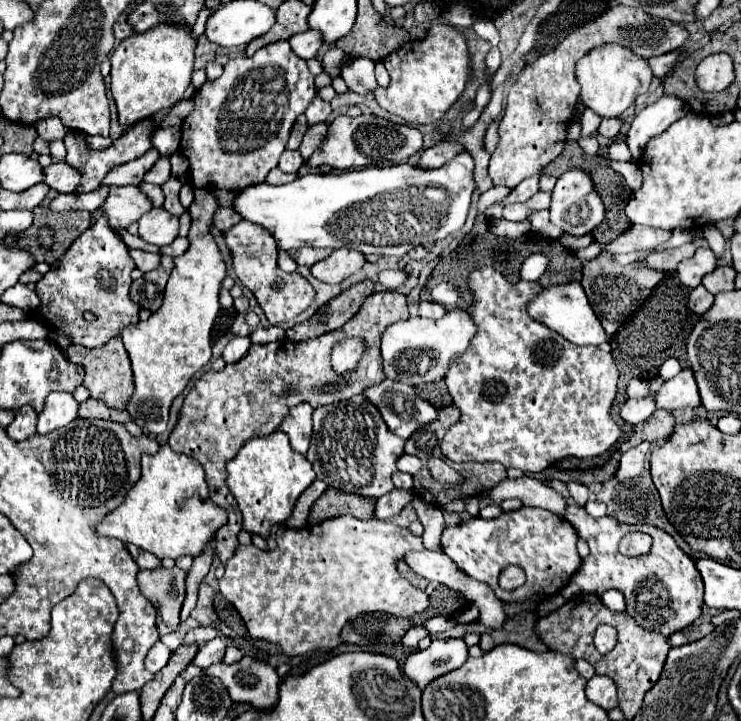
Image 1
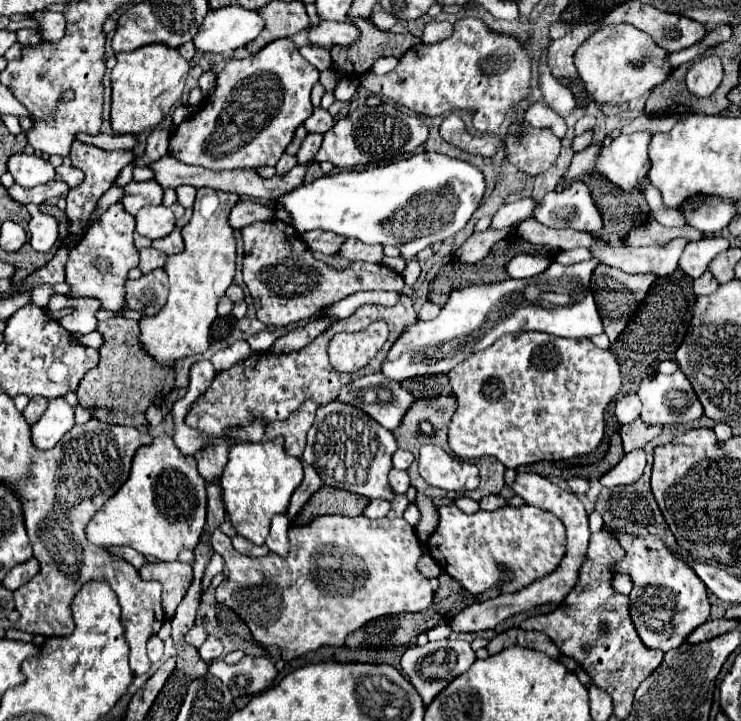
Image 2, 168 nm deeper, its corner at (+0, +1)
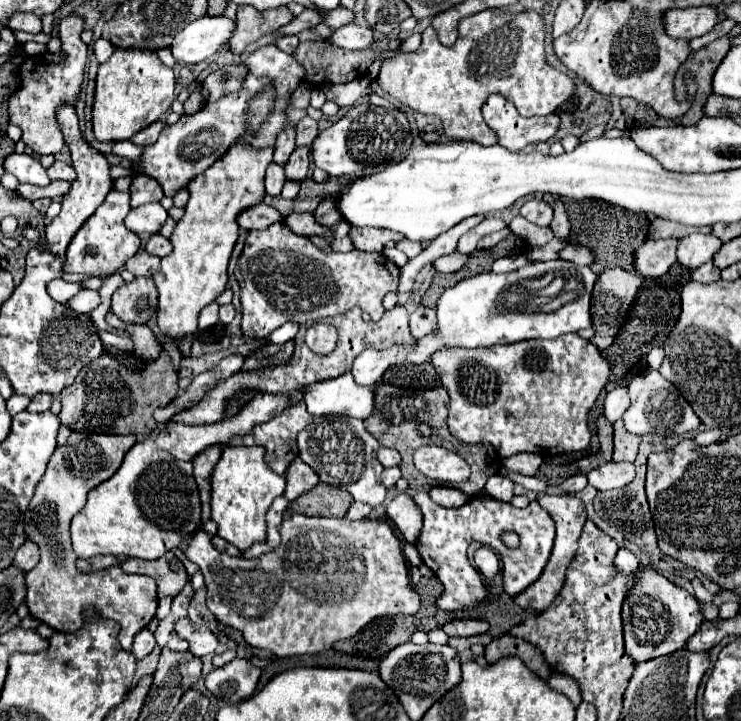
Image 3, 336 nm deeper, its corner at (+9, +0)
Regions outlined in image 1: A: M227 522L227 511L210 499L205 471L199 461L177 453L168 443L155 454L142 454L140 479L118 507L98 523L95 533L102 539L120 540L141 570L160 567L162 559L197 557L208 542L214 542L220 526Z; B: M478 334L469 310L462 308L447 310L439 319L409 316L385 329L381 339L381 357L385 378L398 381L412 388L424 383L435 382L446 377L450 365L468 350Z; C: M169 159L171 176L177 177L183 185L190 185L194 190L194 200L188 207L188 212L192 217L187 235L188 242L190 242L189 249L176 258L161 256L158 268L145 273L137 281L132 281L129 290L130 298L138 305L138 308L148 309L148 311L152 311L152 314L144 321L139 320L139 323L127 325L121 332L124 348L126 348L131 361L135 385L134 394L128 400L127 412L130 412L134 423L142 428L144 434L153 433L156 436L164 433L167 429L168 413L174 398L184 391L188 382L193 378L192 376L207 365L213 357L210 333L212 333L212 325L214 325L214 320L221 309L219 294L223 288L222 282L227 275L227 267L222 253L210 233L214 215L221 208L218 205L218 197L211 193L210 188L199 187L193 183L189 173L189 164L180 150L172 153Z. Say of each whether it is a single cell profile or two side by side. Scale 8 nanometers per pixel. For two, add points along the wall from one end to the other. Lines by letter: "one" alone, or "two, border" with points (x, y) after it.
A: two, border (125, 544), (134, 544), (139, 548), (152, 552), (161, 559)
B: one
C: two, border (173, 258), (173, 266), (163, 289), (161, 305), (152, 313)

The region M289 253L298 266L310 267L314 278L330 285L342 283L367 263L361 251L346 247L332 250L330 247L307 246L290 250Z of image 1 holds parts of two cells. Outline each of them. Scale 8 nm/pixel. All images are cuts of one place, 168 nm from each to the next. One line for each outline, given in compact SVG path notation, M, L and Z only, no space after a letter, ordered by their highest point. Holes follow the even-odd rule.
M307 246L301 247L300 249L290 250L289 253L298 266L306 265L312 268L314 263L317 263L317 261L322 261L322 259L325 259L332 254L332 249L330 249L330 247L321 248Z
M340 247L332 250L332 254L322 261L314 263L311 274L323 283L335 285L354 275L366 263L366 257L361 251Z

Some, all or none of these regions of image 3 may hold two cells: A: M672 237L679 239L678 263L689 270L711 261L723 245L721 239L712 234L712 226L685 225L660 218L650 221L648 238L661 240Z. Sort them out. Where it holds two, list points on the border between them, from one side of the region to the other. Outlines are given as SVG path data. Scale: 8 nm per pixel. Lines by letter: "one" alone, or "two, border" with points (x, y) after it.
A: two, border (711, 233), (692, 232), (679, 240)

